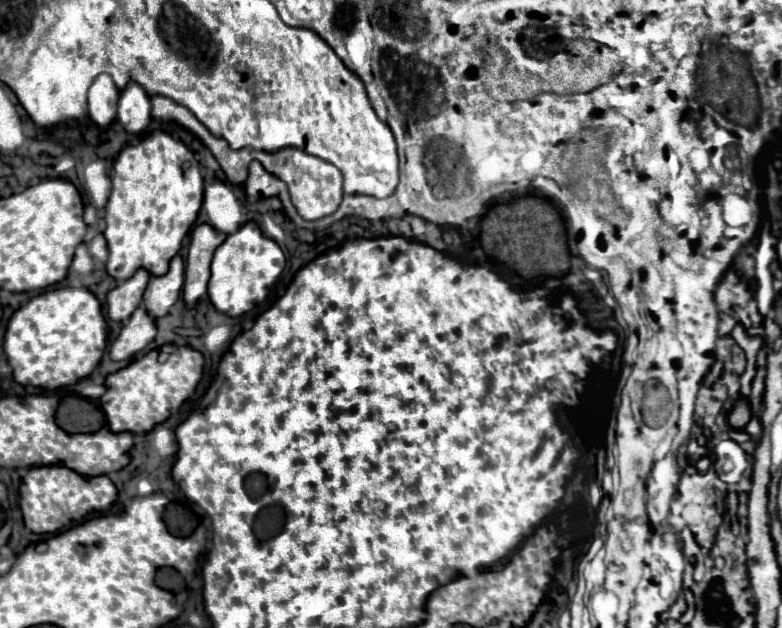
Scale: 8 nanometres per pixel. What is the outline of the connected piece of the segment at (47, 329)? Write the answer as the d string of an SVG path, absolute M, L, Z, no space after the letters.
M58 287L32 297L14 311L4 335L4 353L16 383L58 389L74 385L96 369L106 349L106 335L108 325L98 299L88 289Z

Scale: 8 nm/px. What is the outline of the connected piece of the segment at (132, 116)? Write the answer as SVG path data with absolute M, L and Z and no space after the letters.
M128 83L118 101L118 121L128 133L142 133L152 119L152 103L138 83Z

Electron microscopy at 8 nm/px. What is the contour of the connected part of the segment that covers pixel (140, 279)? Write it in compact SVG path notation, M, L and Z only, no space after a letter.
M136 271L130 279L120 283L108 293L108 317L118 323L126 323L126 319L134 313L134 309L142 301L142 293L148 283L146 271Z

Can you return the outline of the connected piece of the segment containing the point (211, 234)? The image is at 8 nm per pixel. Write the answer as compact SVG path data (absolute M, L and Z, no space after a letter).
M198 225L192 231L190 251L186 259L186 273L184 273L184 289L182 299L186 307L192 307L208 287L210 279L210 261L216 251L216 247L226 239L220 231L214 231L210 225Z

